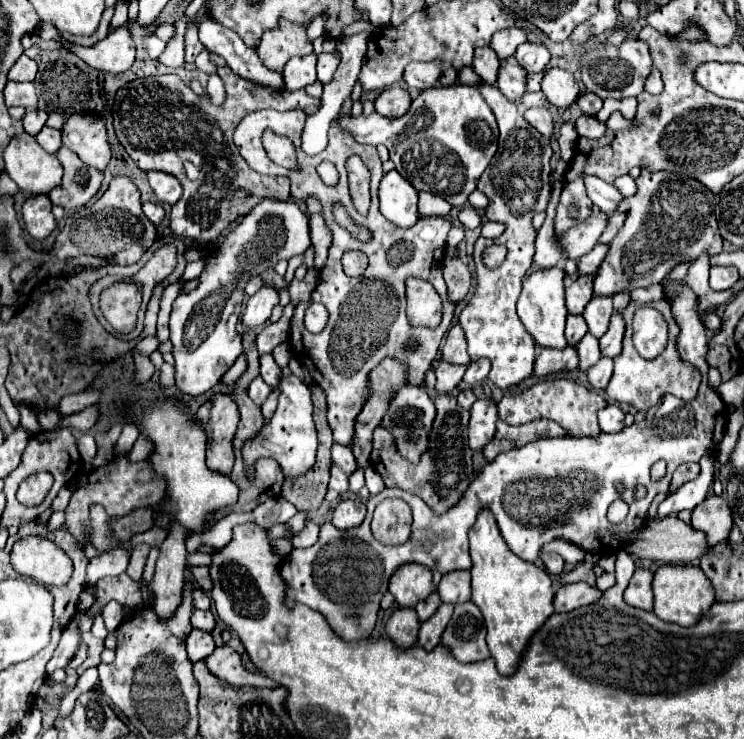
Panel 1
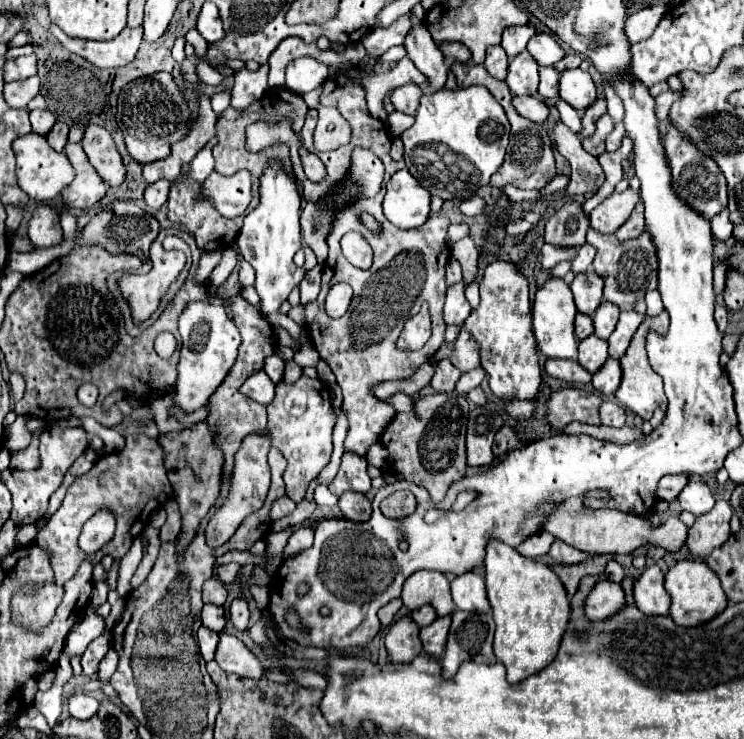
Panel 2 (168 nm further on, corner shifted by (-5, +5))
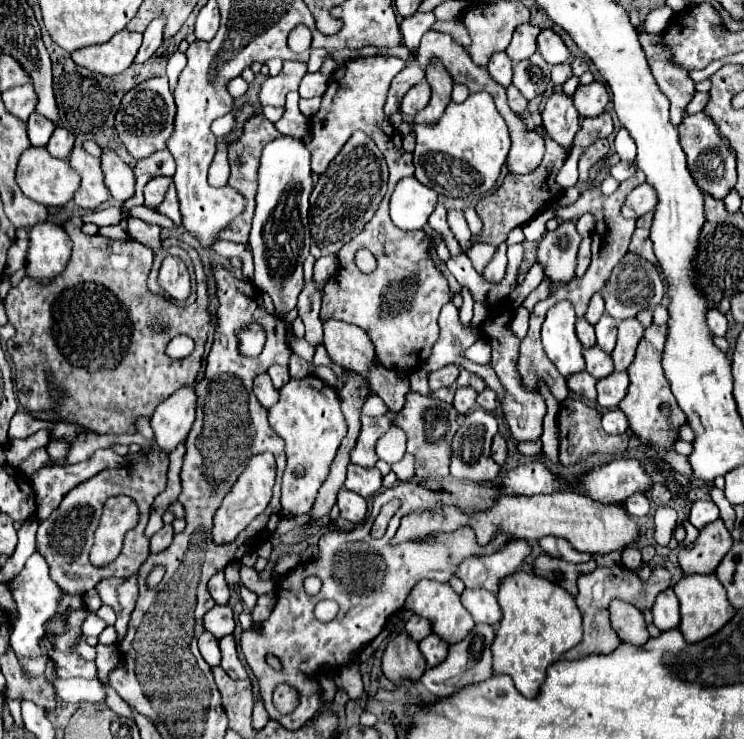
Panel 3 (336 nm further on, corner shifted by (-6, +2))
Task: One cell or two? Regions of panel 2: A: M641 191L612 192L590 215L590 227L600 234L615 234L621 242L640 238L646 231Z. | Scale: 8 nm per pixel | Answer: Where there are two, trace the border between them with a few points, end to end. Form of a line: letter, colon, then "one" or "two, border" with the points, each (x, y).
A: two, border (640, 204), (632, 211), (628, 220), (613, 233)

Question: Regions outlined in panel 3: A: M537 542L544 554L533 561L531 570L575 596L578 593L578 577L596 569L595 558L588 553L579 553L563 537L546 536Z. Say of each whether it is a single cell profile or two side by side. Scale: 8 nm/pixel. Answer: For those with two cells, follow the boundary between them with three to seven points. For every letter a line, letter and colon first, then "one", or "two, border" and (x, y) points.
A: two, border (544, 554), (547, 553), (574, 563), (584, 562), (592, 557)

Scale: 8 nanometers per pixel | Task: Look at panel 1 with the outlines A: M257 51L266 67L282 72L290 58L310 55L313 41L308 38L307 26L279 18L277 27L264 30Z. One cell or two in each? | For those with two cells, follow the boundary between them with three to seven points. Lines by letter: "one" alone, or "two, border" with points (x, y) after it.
A: one

